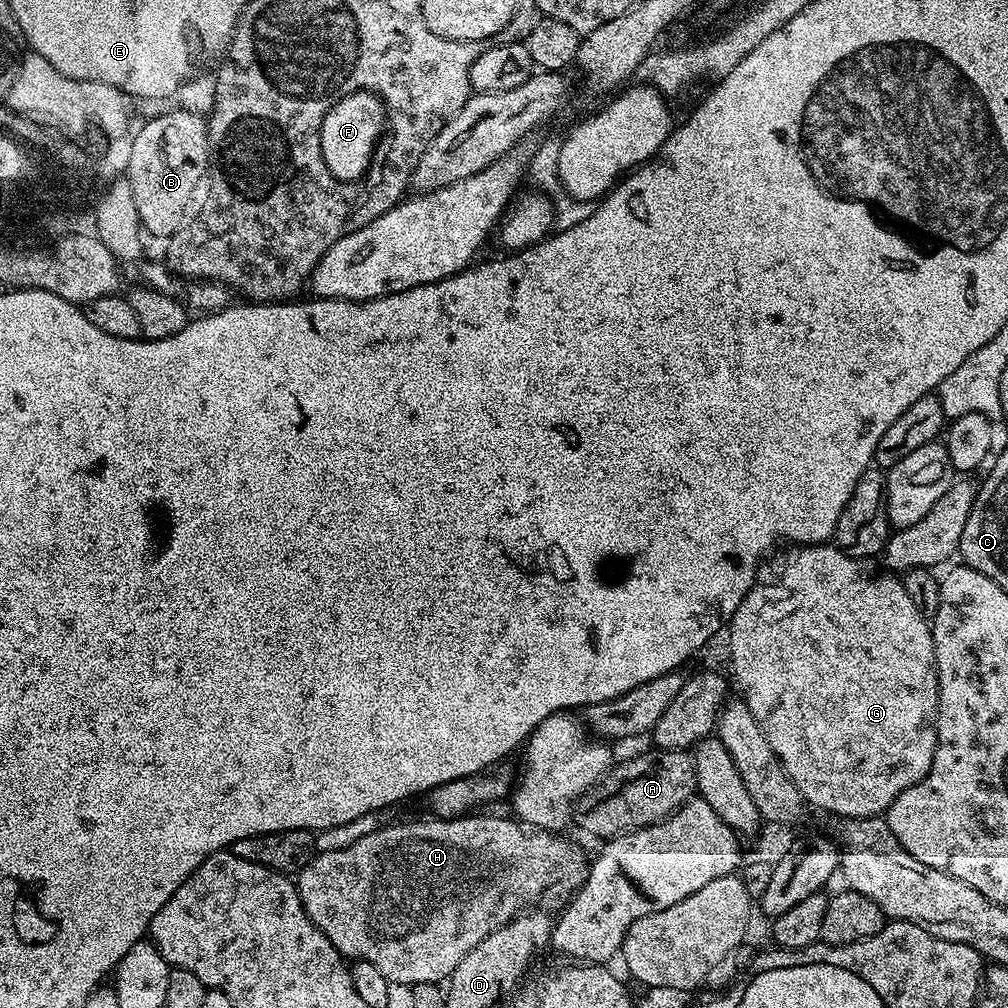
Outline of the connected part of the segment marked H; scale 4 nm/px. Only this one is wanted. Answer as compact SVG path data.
M484 814L427 818L409 824L392 822L374 834L366 834L366 838L358 838L354 846L313 856L298 873L300 901L306 914L341 956L378 966L393 985L447 981L454 966L486 934L506 926L520 913L543 905L543 900L564 902L579 892L590 867L589 857L584 857L583 850L567 840L567 835L533 830L504 816L480 815Z

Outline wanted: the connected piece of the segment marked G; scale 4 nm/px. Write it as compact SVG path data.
M828 542L788 546L785 549L785 552L777 551L759 565L755 584L746 594L746 598L742 598L738 610L734 610L727 625L728 652L732 655L731 679L734 684L736 679L744 705L748 707L750 714L754 714L762 734L766 734L774 754L780 759L780 765L811 807L813 804L824 812L833 812L834 815L840 816L839 818L863 820L879 817L887 813L888 807L894 802L894 798L898 798L898 794L914 786L926 775L934 758L934 713L940 687L936 677L936 651L929 621L920 613L918 606L914 606L910 594L906 594L903 579L888 570L879 572L872 565L875 563L871 559L847 556L843 550Z

